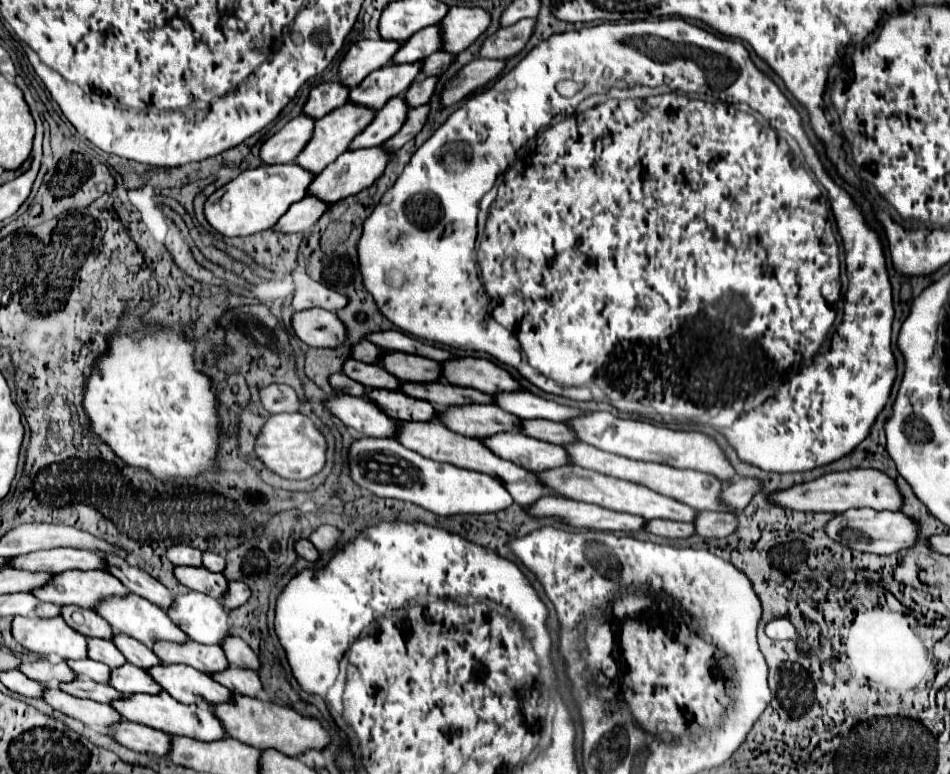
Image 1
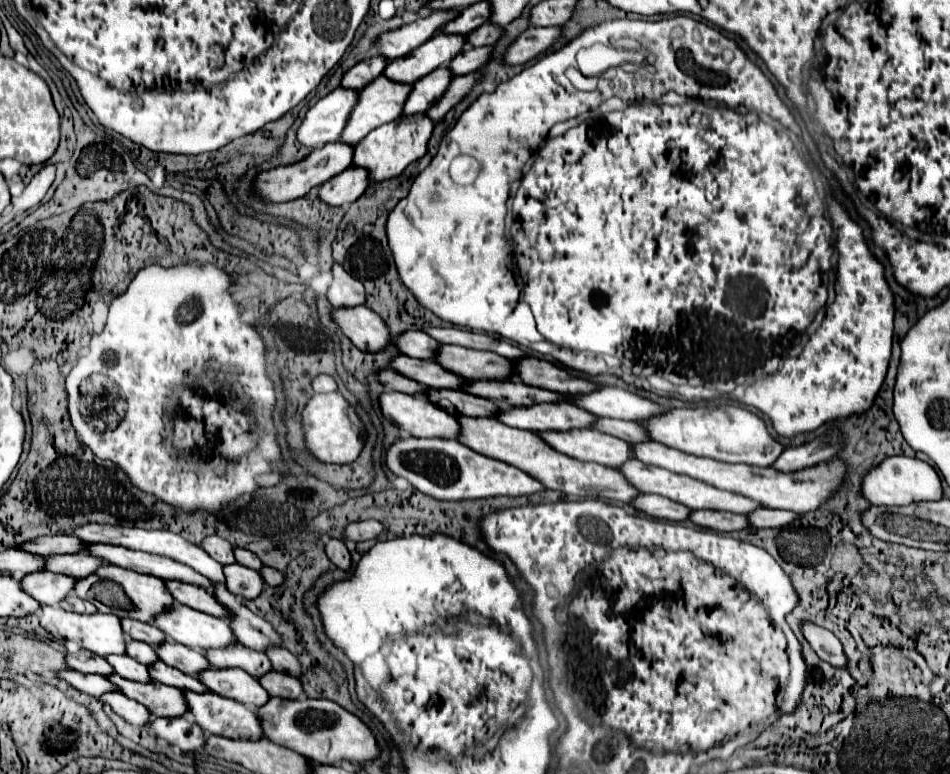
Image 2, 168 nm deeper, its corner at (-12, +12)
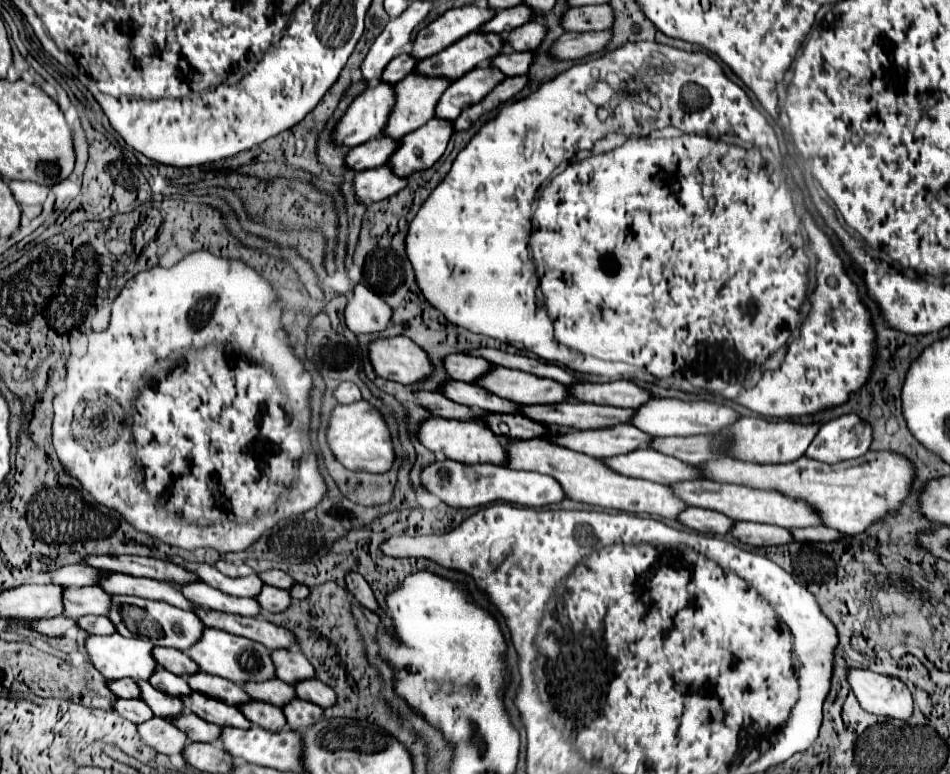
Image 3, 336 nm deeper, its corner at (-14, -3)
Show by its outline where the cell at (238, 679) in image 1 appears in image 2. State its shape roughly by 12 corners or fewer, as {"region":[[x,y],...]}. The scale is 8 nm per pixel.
{"region":[[269,670],[259,684],[269,696],[299,698],[301,682],[285,672]]}

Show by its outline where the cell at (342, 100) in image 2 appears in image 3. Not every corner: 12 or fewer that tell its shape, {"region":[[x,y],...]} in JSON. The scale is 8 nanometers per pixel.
{"region":[[367,87],[337,123],[333,141],[379,137],[395,87]]}

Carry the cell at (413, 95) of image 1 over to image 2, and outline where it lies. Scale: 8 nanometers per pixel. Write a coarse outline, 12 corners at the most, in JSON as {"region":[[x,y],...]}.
{"region":[[491,46],[465,48],[451,62],[453,76],[475,72],[489,60]]}

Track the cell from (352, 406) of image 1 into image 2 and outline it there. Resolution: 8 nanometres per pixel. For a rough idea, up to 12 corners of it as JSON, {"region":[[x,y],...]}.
{"region":[[387,390],[381,414],[419,438],[455,438],[455,416],[423,396]]}

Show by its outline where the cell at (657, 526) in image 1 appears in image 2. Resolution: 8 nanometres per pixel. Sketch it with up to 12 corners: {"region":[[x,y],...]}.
{"region":[[693,510],[689,522],[715,532],[747,528],[743,514]]}

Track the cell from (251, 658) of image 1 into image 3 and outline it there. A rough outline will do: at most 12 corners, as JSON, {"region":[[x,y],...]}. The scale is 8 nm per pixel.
{"region":[[319,679],[295,685],[299,699],[323,709],[337,701],[335,691]]}

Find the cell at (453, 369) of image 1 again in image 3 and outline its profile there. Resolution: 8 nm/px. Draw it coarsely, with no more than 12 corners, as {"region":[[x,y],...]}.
{"region":[[633,381],[571,385],[577,401],[641,407],[651,393]]}

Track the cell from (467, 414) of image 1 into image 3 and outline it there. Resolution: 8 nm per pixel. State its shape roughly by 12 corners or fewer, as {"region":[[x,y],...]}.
{"region":[[631,423],[569,429],[547,439],[593,457],[647,447],[653,437]]}

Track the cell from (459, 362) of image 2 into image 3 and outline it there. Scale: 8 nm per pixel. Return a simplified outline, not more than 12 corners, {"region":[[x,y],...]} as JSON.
{"region":[[495,367],[477,385],[521,405],[573,399],[563,383]]}

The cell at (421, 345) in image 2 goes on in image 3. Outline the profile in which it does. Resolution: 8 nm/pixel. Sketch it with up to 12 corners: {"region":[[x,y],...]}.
{"region":[[449,355],[451,379],[477,383],[491,363],[473,355]]}

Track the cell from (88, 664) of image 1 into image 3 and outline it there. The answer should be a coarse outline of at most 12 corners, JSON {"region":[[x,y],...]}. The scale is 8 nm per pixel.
{"region":[[137,681],[141,699],[161,719],[185,713],[179,697]]}

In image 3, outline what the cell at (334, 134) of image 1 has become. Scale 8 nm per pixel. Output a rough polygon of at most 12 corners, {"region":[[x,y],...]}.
{"region":[[411,71],[383,135],[401,139],[435,117],[451,79]]}

